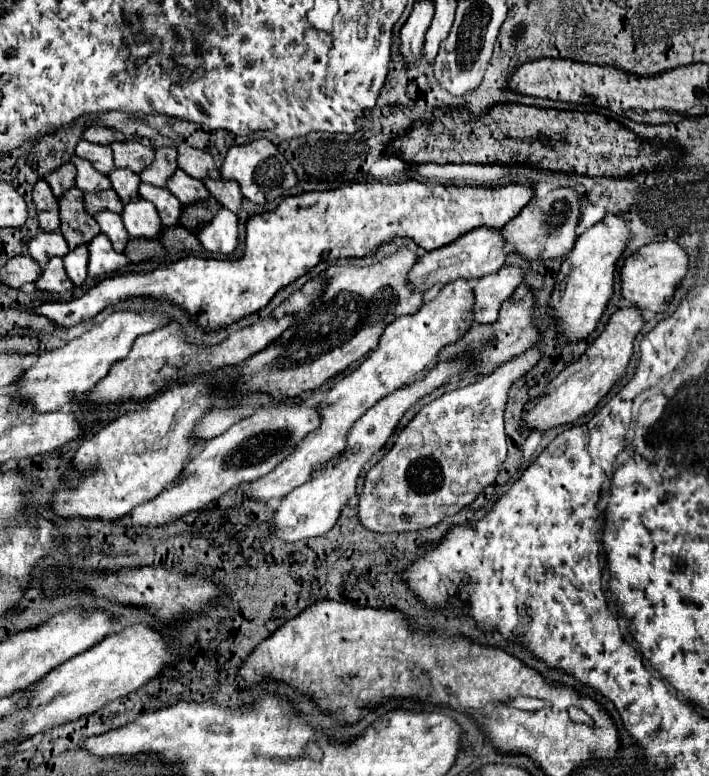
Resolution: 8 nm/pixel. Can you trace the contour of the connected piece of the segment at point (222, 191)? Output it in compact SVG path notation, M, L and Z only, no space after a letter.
M205 180L205 186L211 192L211 196L215 196L227 210L239 214L243 194L237 188L237 184L233 184L231 180Z

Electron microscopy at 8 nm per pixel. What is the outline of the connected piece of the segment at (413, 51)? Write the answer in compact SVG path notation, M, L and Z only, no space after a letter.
M415 2L415 8L401 28L401 56L407 66L413 66L417 58L423 54L425 32L433 18L433 2Z

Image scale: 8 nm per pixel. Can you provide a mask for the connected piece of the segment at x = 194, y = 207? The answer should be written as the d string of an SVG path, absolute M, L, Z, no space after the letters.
M207 198L205 202L183 206L181 226L189 228L191 232L197 232L203 224L211 222L219 210L221 210L221 204L215 198Z

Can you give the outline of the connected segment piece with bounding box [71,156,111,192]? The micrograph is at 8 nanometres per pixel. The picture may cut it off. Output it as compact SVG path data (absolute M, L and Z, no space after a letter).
M73 158L71 160L77 166L77 188L83 192L101 192L101 190L109 190L111 182L107 176L101 176L87 160L81 158Z

